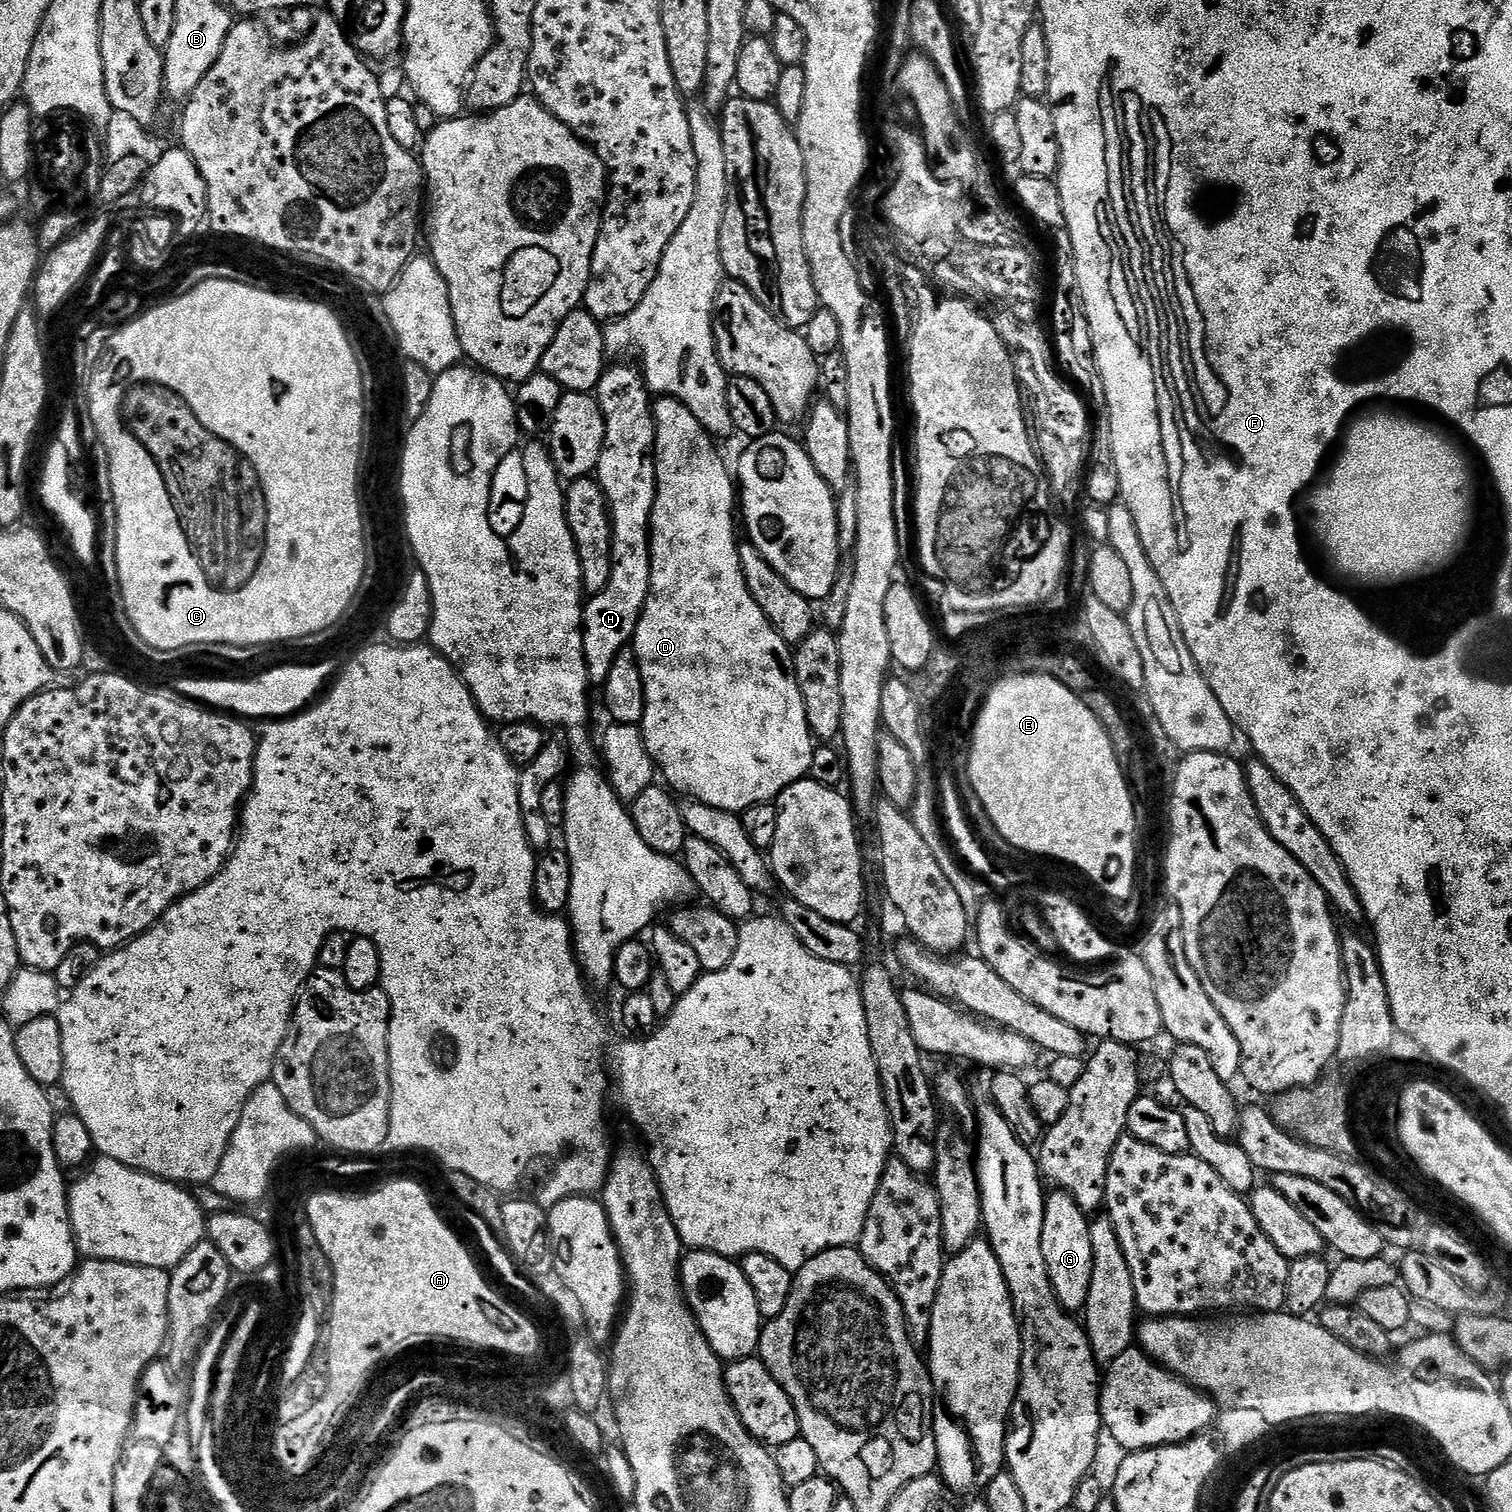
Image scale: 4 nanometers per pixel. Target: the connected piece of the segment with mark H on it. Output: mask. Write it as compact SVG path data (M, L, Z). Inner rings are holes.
M616 362L613 366L605 367L600 381L596 383L594 395L600 404L600 409L606 422L606 438L602 446L602 454L598 458L598 466L594 479L604 492L604 499L608 502L608 515L612 521L612 573L610 582L595 593L584 605L584 657L588 667L588 679L593 685L603 685L610 674L610 666L614 666L614 658L623 648L629 647L644 603L649 596L650 574L652 573L652 538L650 525L652 522L652 507L656 497L656 418L654 404L650 399L647 384L644 382L641 369L628 364Z

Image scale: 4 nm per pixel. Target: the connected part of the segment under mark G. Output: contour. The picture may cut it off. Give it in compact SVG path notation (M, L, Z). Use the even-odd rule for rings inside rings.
M1059 1190L1049 1191L1044 1202L1042 1258L1046 1258L1046 1274L1050 1274L1050 1282L1058 1302L1068 1313L1079 1313L1090 1294L1090 1274L1094 1274L1094 1250L1090 1247L1090 1216L1076 1205L1070 1194Z

